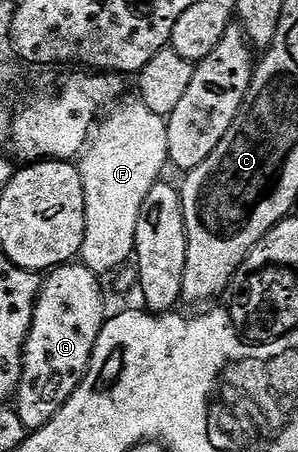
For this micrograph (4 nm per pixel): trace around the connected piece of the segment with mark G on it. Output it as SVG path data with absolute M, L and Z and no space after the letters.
M78 262L61 265L45 277L22 353L22 380L16 393L20 422L24 422L27 430L37 430L52 422L64 402L72 398L90 369L92 350L107 316L97 278Z

